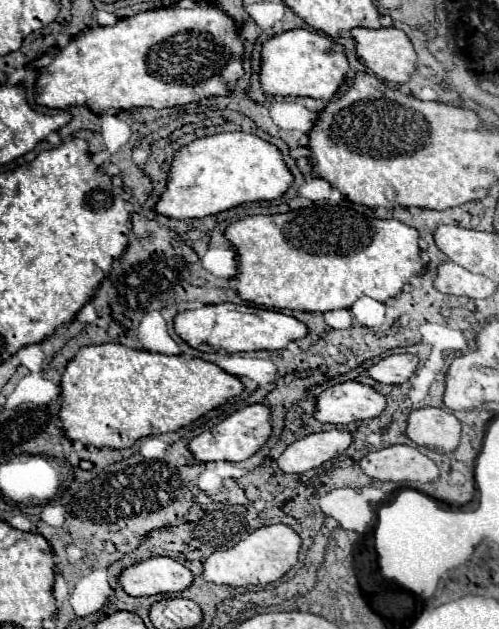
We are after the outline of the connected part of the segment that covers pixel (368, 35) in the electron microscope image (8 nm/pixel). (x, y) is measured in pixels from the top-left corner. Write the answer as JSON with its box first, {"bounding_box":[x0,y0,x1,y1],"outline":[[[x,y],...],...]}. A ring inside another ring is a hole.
{"bounding_box":[348,27,416,83],"outline":[[[356,27],[348,31],[348,35],[356,41],[356,55],[364,67],[374,71],[376,77],[390,81],[390,83],[402,83],[408,81],[414,65],[416,65],[416,53],[414,47],[408,39],[408,35],[396,27],[380,27],[380,29],[366,29],[366,27]]]}

